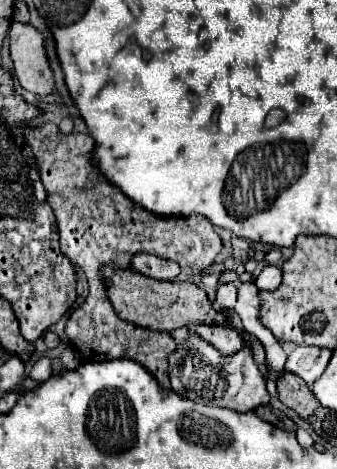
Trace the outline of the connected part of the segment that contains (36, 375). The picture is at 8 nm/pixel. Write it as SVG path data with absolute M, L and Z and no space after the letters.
M41 358L35 362L35 366L31 368L31 374L29 374L35 382L43 382L47 380L49 376L52 376L51 360L49 358Z

